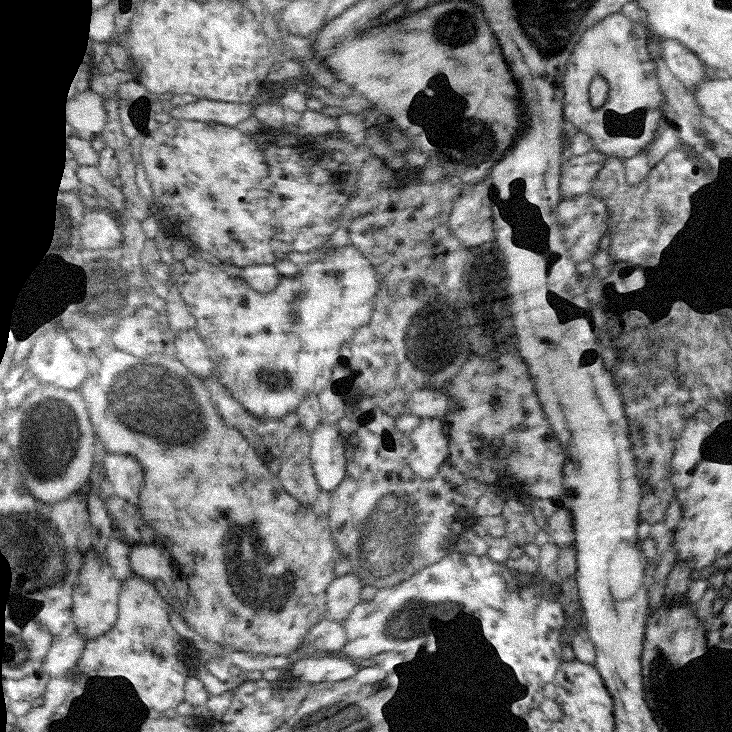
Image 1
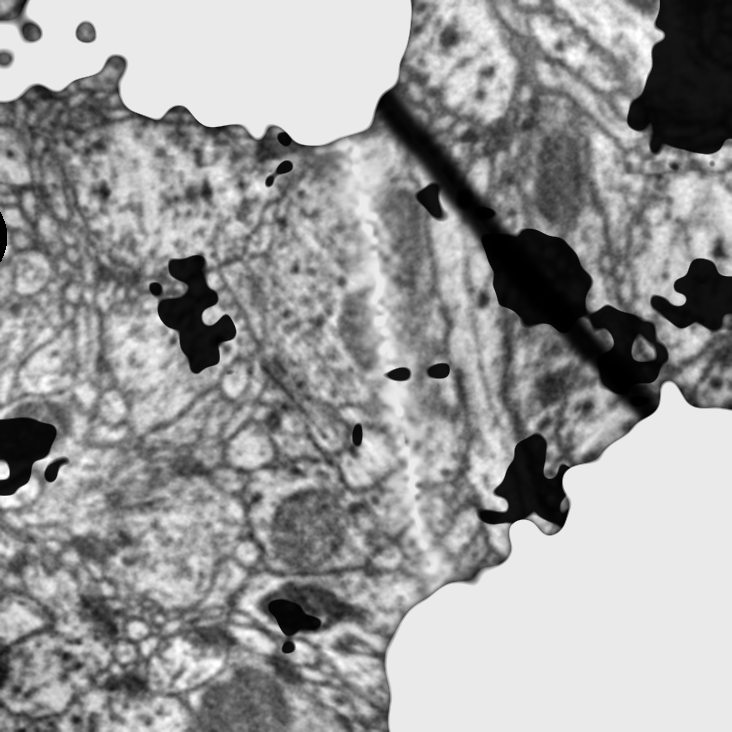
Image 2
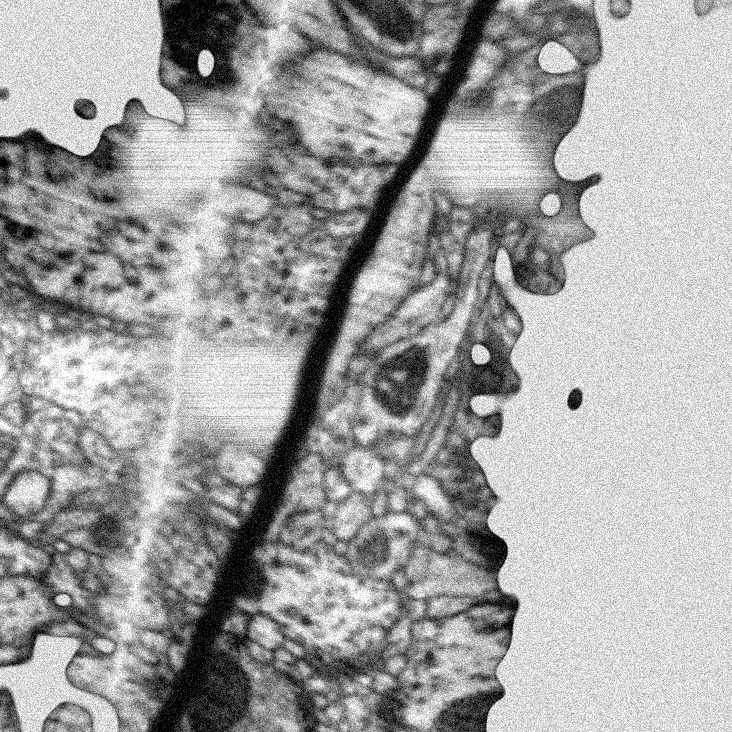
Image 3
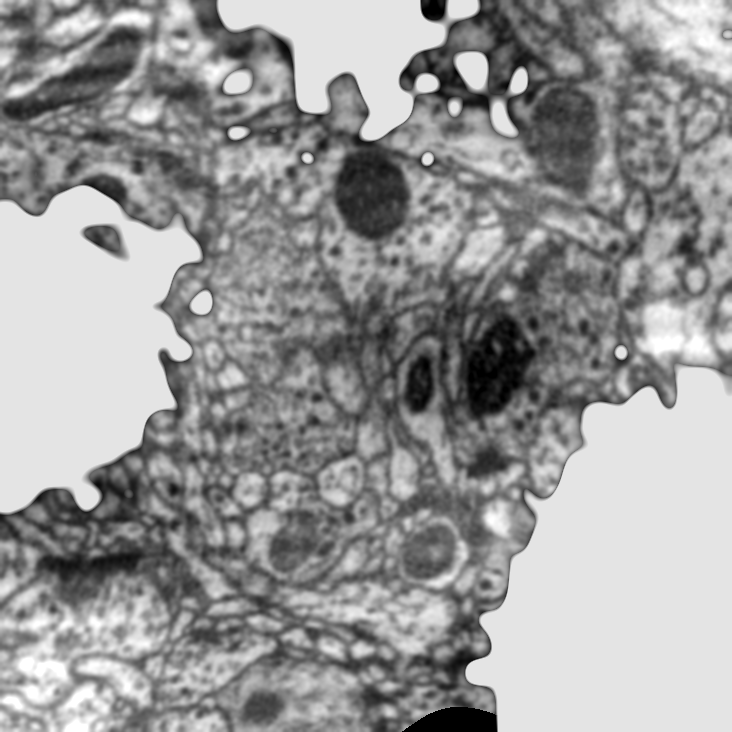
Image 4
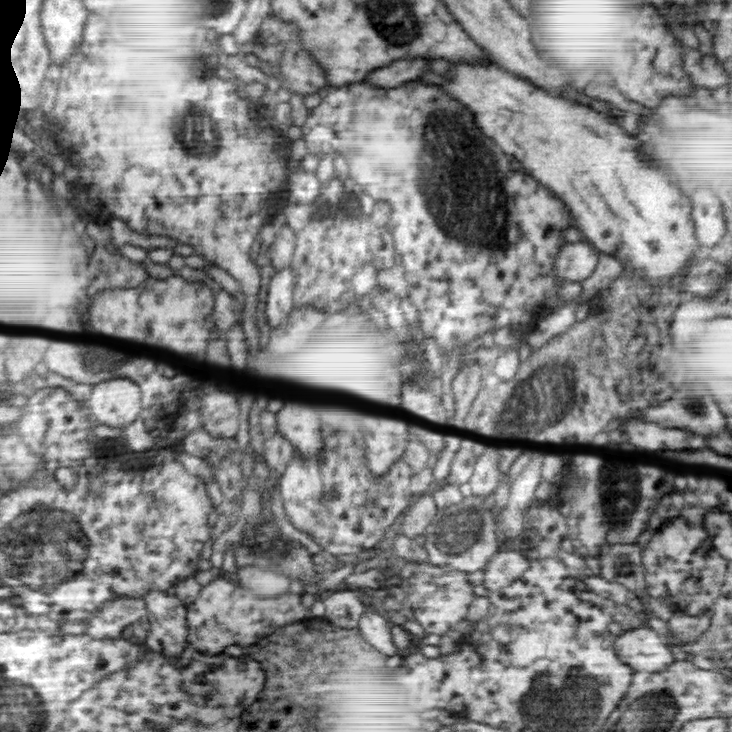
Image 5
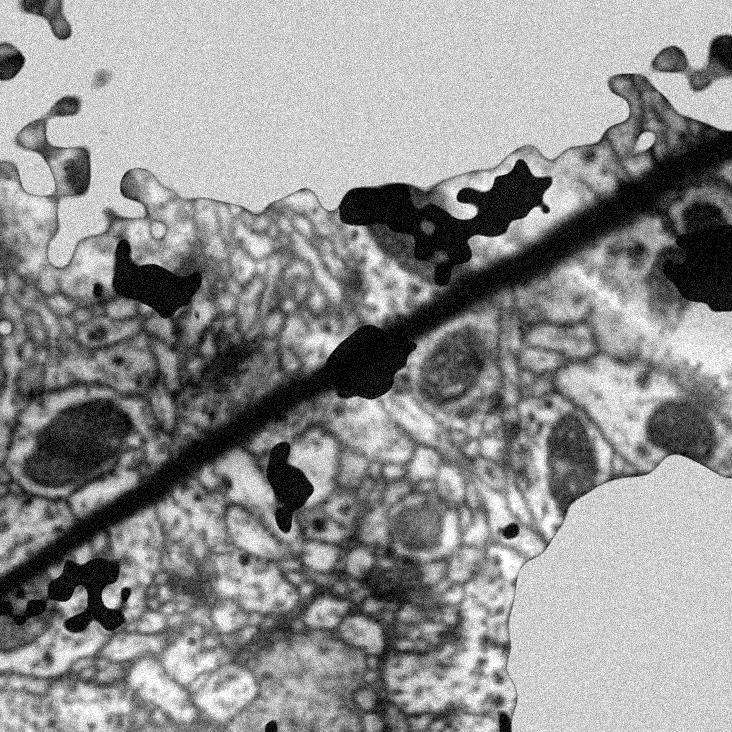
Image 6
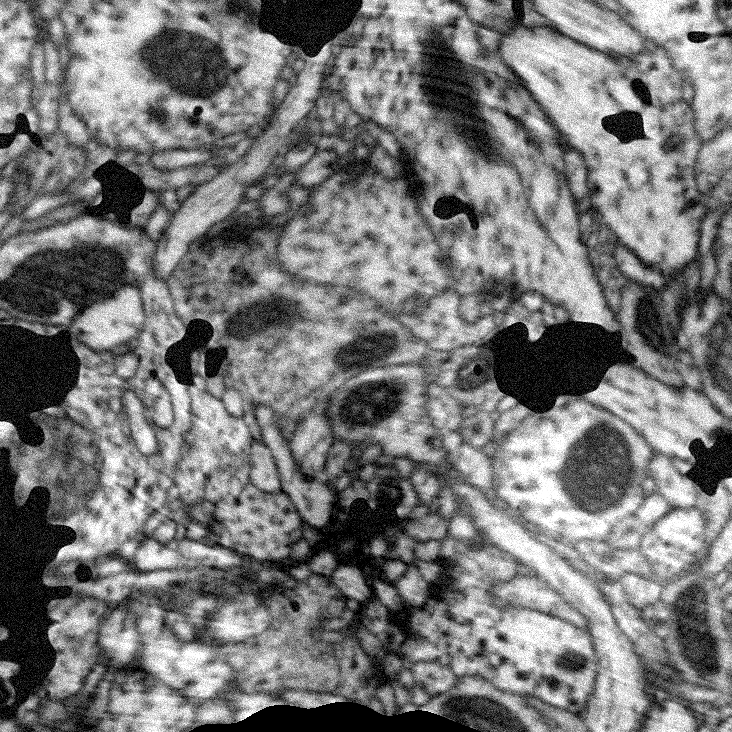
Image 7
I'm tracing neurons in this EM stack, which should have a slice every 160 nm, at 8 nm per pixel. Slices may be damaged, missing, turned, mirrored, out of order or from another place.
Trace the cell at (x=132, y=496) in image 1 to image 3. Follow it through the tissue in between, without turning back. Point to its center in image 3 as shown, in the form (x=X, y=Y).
(x=28, y=494)

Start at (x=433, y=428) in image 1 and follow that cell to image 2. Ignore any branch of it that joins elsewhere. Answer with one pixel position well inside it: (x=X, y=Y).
(x=369, y=454)

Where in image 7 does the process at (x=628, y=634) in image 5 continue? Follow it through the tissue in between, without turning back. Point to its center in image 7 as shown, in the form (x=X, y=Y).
(x=535, y=593)

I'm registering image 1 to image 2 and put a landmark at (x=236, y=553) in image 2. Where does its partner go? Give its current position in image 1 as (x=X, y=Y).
(x=321, y=586)

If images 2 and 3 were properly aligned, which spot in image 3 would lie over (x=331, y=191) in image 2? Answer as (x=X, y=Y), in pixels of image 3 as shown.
(x=306, y=215)

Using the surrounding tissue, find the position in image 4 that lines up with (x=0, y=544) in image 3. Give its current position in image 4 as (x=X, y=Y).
(x=35, y=559)

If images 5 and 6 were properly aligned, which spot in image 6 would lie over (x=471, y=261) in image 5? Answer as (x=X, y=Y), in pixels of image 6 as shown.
(x=416, y=287)

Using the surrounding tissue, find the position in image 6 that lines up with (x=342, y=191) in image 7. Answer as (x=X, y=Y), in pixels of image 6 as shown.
(x=296, y=297)

